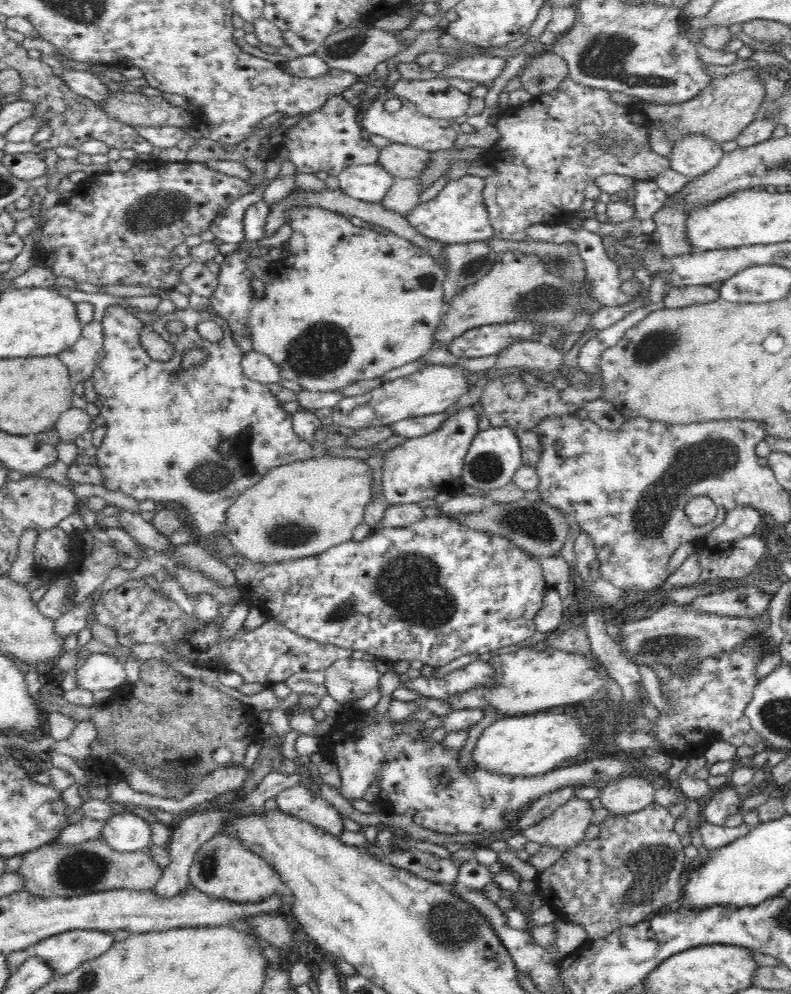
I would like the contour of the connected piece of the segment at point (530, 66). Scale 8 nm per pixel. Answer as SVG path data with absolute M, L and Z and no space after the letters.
M547 48L545 54L530 60L520 72L522 88L532 96L556 90L569 76L569 68L562 56Z

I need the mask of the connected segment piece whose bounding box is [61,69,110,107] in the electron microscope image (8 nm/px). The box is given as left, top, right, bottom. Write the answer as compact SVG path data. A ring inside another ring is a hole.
M68 69L64 70L61 77L76 94L89 98L96 106L102 106L102 102L110 94L106 83L102 83L97 73L92 71Z

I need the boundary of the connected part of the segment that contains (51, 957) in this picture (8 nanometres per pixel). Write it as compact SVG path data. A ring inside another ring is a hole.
M74 930L50 936L35 945L36 957L53 969L55 977L66 976L82 964L102 956L114 945L113 934Z

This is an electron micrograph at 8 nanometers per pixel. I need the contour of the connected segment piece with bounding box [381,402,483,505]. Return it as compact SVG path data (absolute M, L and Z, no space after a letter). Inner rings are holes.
M480 402L466 406L443 420L434 432L406 439L384 456L382 489L389 505L406 505L436 498L441 493L455 494L465 486L462 472L474 436L478 434Z

